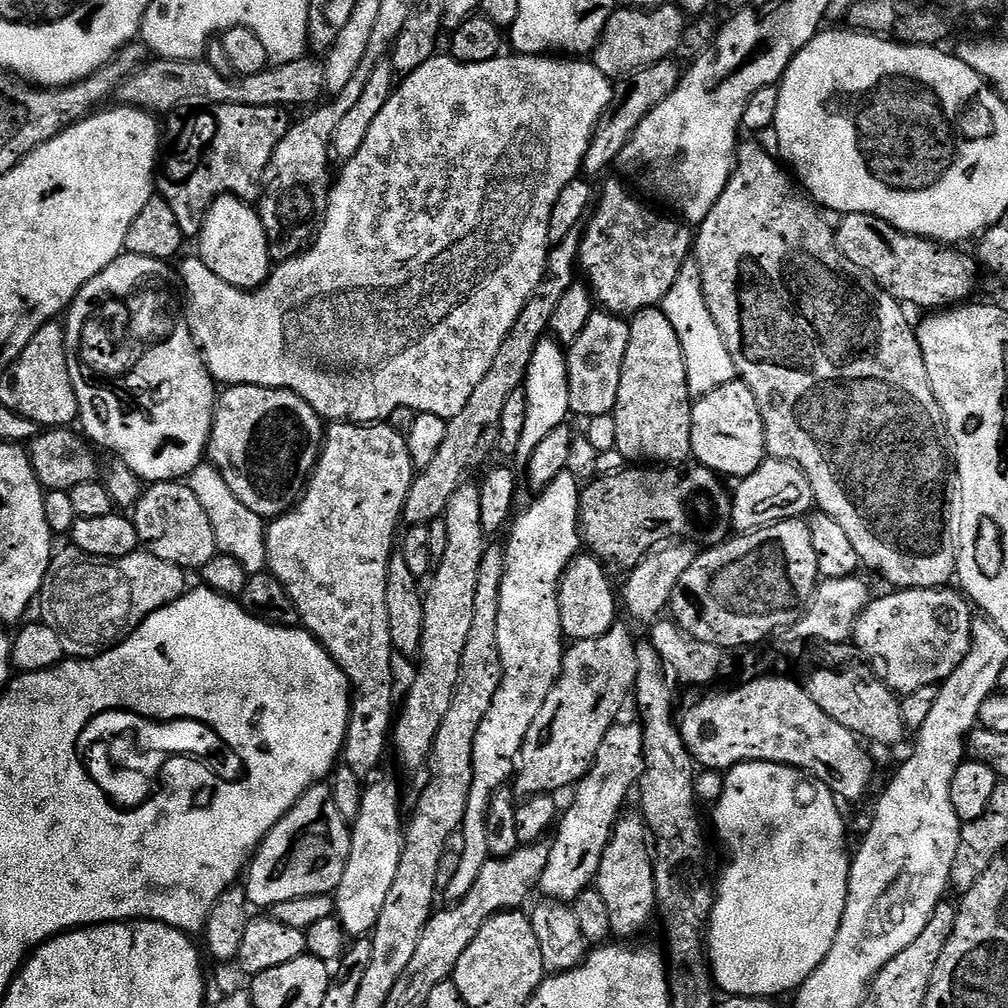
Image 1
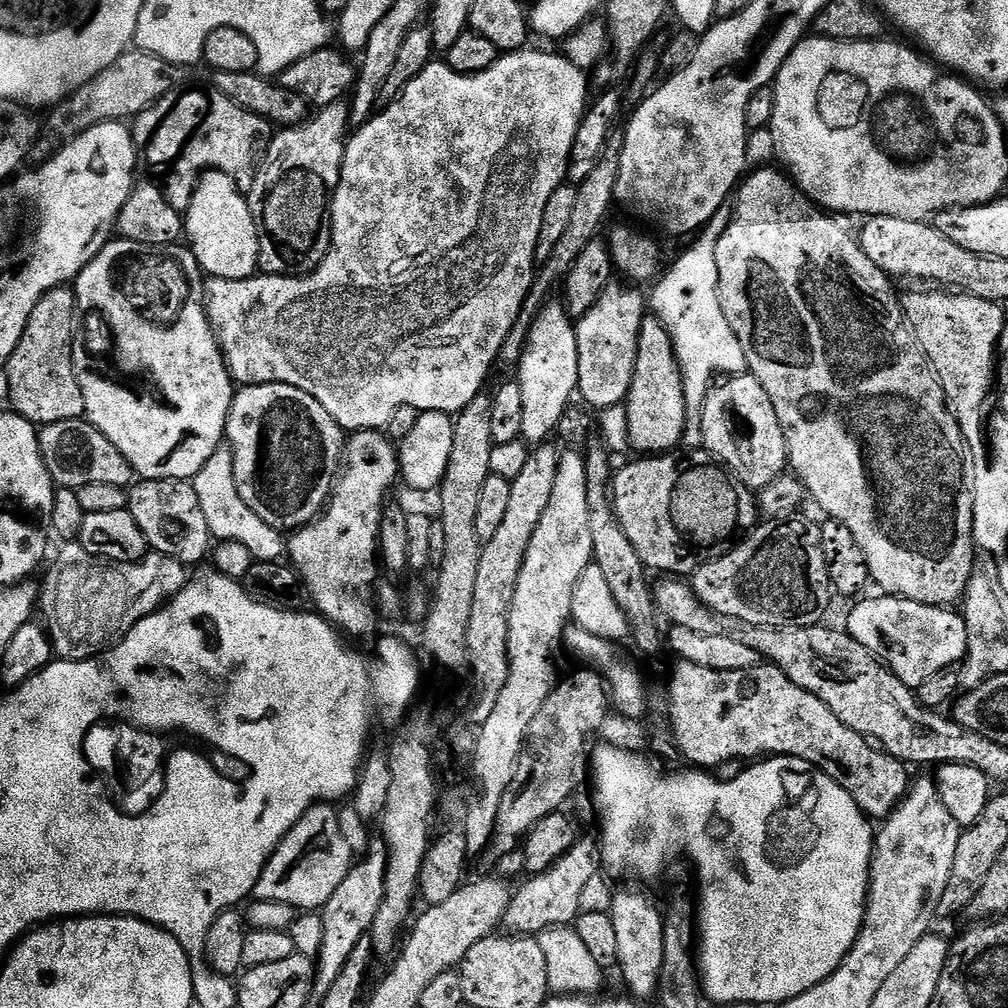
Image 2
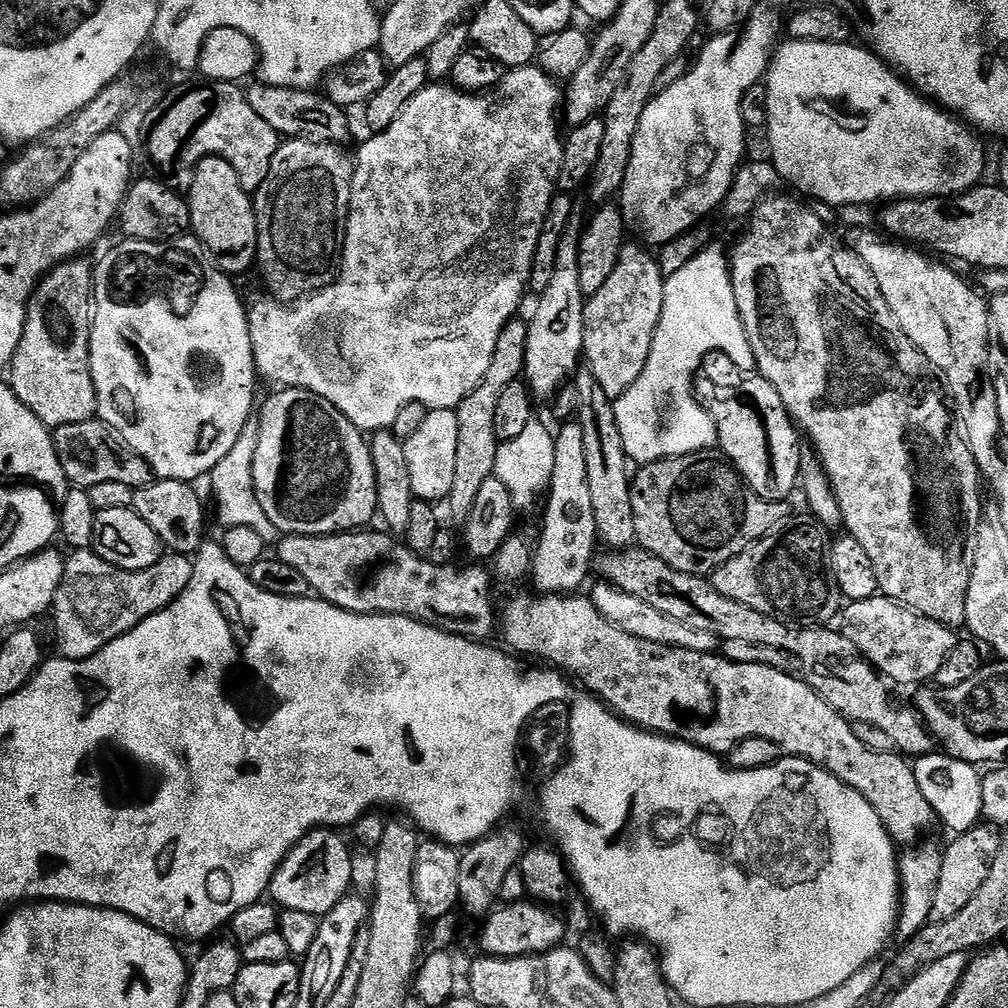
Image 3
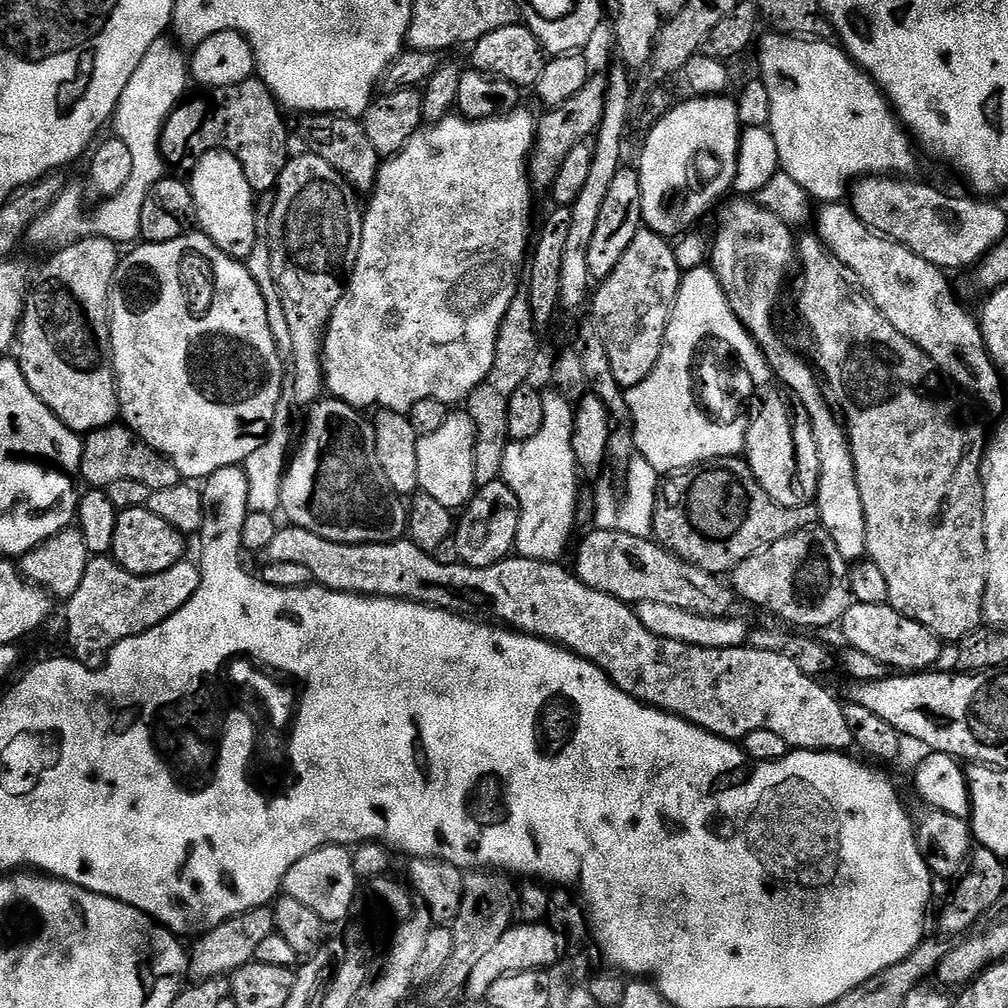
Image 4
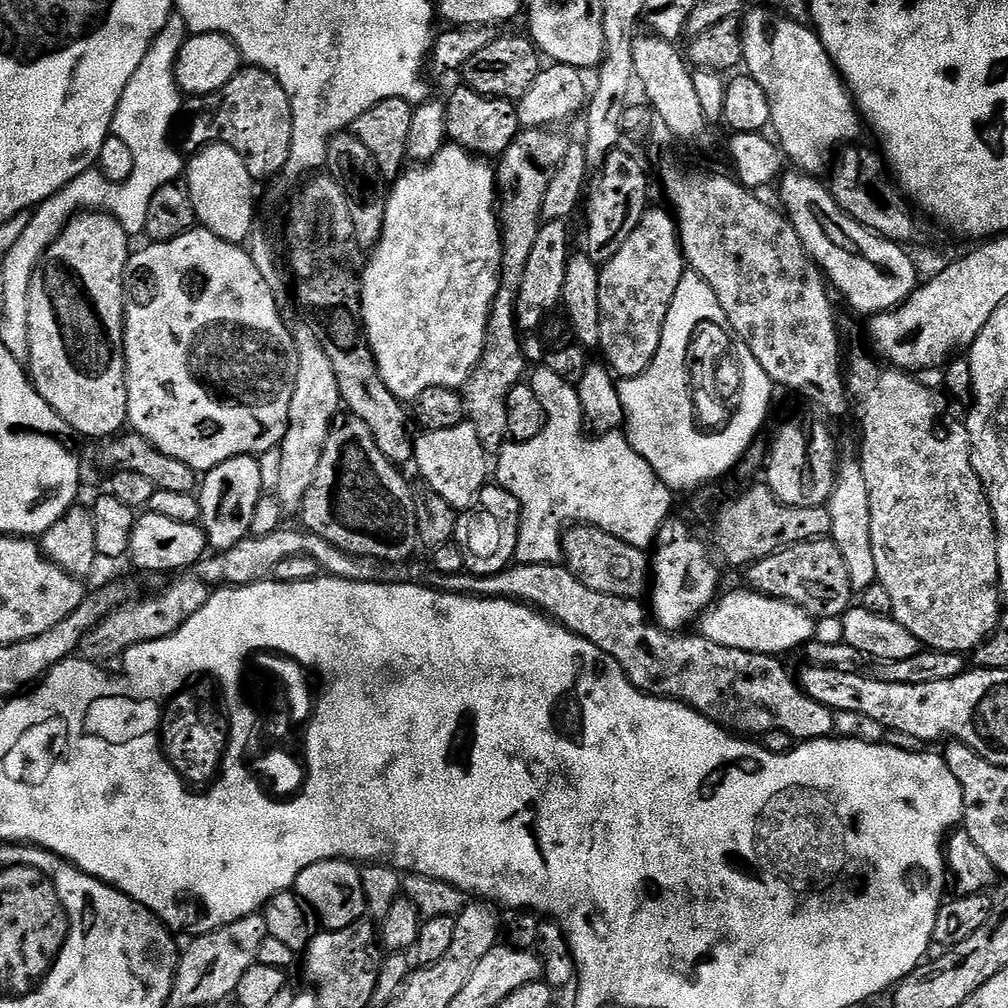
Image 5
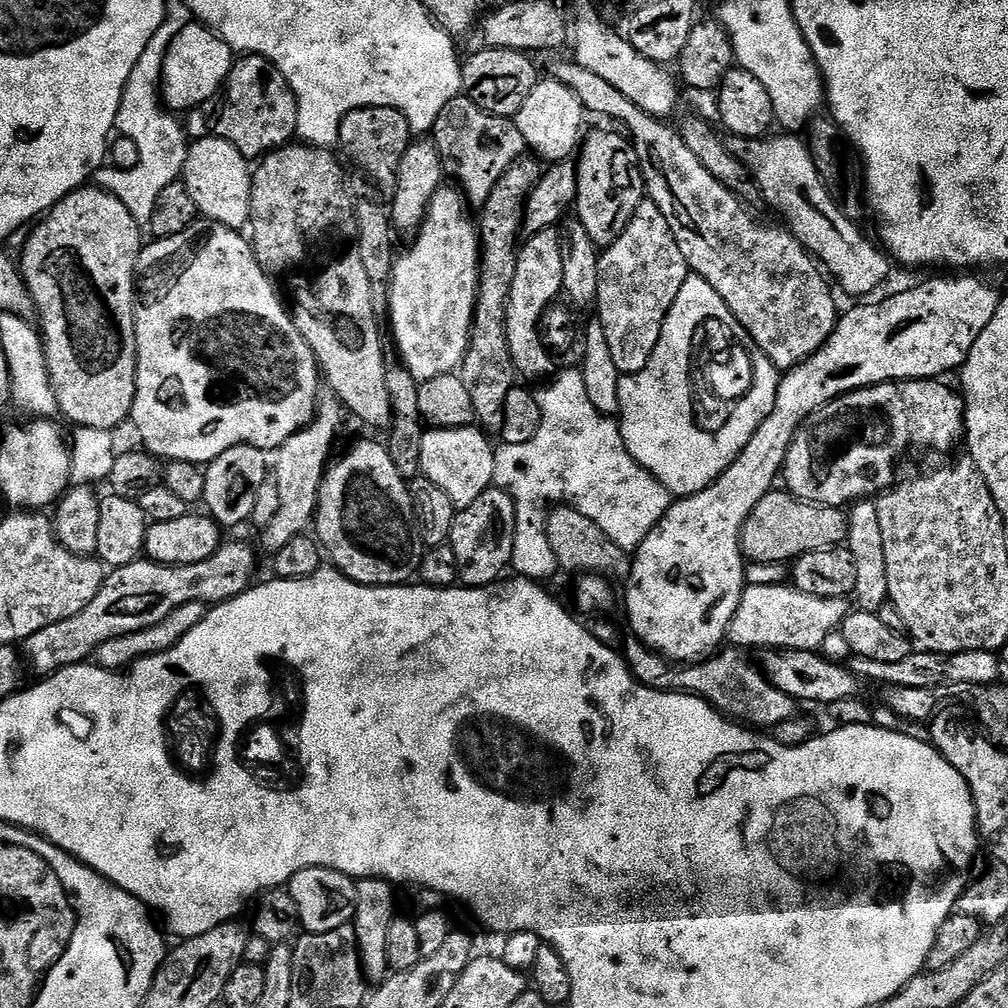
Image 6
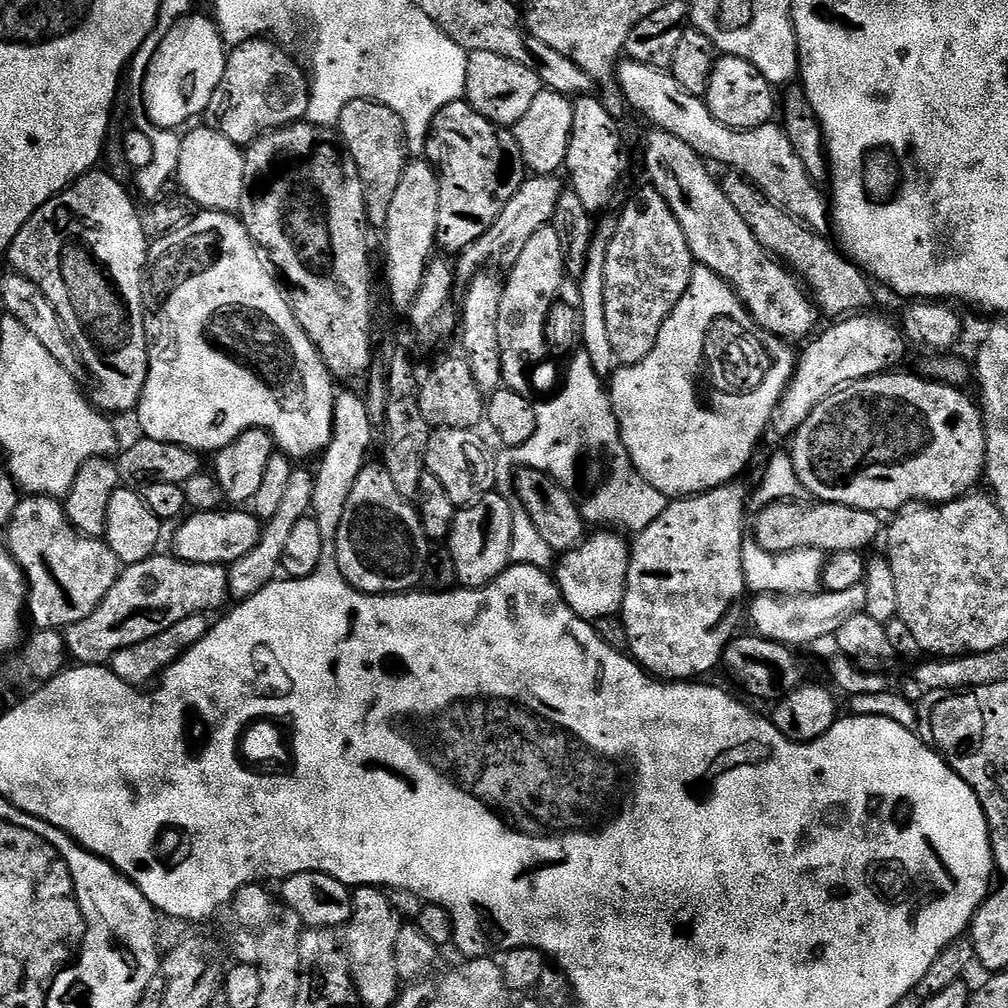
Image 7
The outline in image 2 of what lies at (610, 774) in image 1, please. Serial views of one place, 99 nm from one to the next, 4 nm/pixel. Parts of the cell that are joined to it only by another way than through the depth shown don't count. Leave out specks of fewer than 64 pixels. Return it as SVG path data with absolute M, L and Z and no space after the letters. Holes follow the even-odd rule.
M577 839L576 845L560 856L554 866L550 866L537 876L528 876L524 885L512 893L512 901L504 915L503 927L509 933L522 936L539 937L547 928L568 926L575 921L582 911L580 899L584 891L592 884L598 872L598 844L595 839Z

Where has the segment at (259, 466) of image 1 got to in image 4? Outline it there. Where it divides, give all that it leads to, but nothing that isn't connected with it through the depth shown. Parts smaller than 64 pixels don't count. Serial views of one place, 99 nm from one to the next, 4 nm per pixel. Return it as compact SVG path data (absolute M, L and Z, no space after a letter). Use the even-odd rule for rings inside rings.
M321 398L307 409L308 425L304 428L304 437L300 440L300 445L296 448L296 453L292 456L292 461L287 461L286 467L283 469L280 477L280 507L279 511L284 512L284 516L289 525L302 530L310 530L314 534L318 534L322 538L326 538L330 542L342 542L343 544L385 544L391 540L399 540L407 533L408 530L408 509L405 501L390 486L390 482L386 482L386 478L382 474L382 470L376 465L376 453L373 445L370 443L369 433L366 431L366 424L360 421L361 413L357 409L352 408L346 402L335 398Z

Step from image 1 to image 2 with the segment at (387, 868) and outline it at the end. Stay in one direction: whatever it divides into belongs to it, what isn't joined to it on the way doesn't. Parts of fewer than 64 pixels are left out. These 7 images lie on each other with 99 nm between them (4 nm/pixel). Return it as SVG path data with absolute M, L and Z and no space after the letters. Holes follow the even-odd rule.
M383 839L371 841L369 850L353 863L352 869L342 878L342 886L330 894L322 909L322 950L314 961L316 982L312 985L312 995L317 1001L324 1000L330 994L330 986L345 975L348 959L356 952L360 939L372 931L374 918L378 918L378 906L382 906L384 887L386 886L386 862L388 855Z

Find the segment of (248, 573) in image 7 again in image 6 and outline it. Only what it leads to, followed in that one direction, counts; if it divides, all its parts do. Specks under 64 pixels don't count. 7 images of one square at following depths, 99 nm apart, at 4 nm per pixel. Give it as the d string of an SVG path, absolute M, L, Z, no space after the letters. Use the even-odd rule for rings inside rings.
M321 395L312 421L299 432L295 432L275 453L274 479L278 486L278 511L270 521L270 526L262 529L264 548L268 554L282 550L282 546L288 545L293 538L305 535L315 521L318 494L324 481L324 473L328 471L333 459L332 443L340 432L340 423L343 422L344 416L346 417L346 409L335 396Z

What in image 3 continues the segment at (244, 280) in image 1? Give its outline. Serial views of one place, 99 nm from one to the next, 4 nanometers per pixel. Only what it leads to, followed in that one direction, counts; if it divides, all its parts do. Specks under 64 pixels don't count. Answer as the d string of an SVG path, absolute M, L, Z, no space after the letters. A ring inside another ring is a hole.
M217 156L201 160L186 192L192 215L191 231L197 240L212 253L223 272L239 278L257 263L256 211L253 197L242 190L235 170Z

